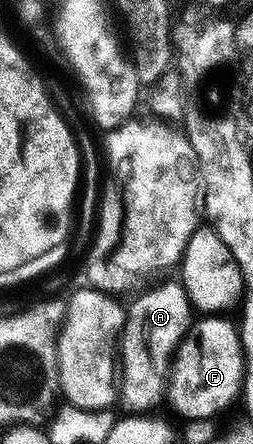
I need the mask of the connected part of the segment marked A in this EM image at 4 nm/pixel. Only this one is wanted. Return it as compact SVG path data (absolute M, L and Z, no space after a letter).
M182 283L158 284L151 286L156 288L140 291L134 297L136 300L126 305L121 339L117 345L121 357L121 400L135 414L150 413L158 409L155 407L159 403L164 403L175 354L193 324L193 305Z

